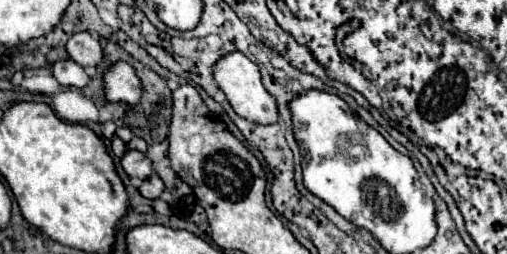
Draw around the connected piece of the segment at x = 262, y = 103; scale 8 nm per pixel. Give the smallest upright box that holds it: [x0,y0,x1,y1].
[214,53,278,125]

